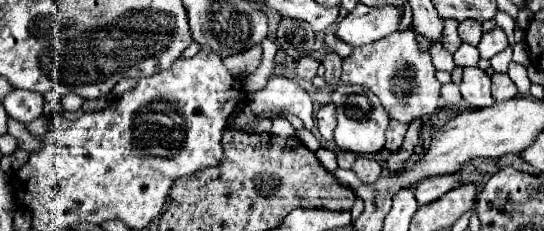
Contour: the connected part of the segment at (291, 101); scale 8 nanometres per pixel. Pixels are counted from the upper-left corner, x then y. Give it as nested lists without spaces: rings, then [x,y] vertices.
[[[272,78],[268,86],[260,92],[256,92],[250,98],[250,108],[254,112],[264,112],[264,110],[288,110],[296,116],[302,118],[304,126],[312,130],[314,118],[312,118],[312,104],[306,88],[298,84],[292,78]]]

